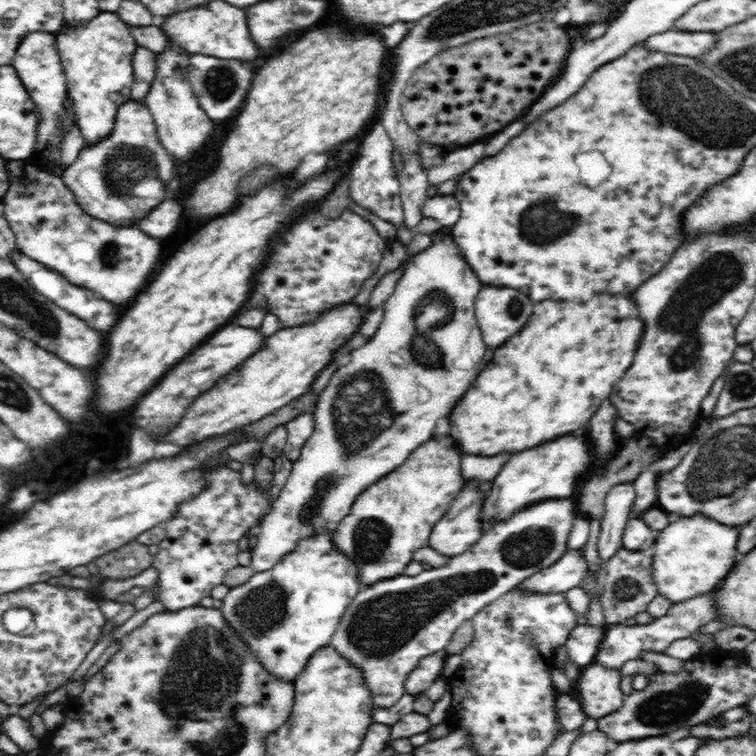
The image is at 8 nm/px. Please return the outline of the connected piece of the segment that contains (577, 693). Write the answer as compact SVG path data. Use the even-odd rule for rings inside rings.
M596 662L581 669L580 677L573 685L571 694L578 701L586 719L598 720L623 706L625 694L619 689L621 678L620 669L604 669L602 665L598 665Z

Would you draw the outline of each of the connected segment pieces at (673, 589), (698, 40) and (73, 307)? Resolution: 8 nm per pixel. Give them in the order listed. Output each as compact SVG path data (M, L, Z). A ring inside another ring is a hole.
M708 517L680 518L656 534L651 548L653 583L657 594L674 605L691 601L717 588L743 555L737 552L738 526L716 526Z
M680 30L664 31L649 36L643 42L643 46L654 52L696 59L702 51L713 46L714 34L716 32L685 33Z
M20 250L11 254L11 260L15 263L16 268L26 277L26 281L36 289L38 293L46 298L50 298L54 304L58 304L60 308L68 310L70 314L75 314L78 318L82 318L88 326L96 328L96 330L110 330L112 322L116 322L118 314L114 310L114 306L110 302L106 302L104 298L98 298L98 294L92 289L82 288L72 284L68 279L56 271L46 268L42 263L22 254Z

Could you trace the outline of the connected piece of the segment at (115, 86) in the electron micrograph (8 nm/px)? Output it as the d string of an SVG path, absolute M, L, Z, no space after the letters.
M104 12L83 23L66 23L54 33L54 37L67 78L68 96L71 109L76 114L77 128L83 134L86 145L95 144L111 134L119 107L131 100L134 80L132 57L138 48L137 42L132 36L131 27L119 15Z

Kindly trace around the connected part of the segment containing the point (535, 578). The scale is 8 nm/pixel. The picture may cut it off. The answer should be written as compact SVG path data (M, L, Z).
M567 550L552 566L530 576L520 589L524 593L560 594L576 588L586 580L590 572L583 550Z

